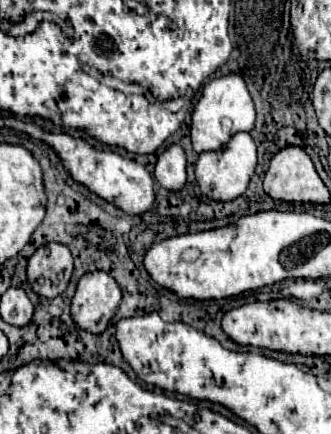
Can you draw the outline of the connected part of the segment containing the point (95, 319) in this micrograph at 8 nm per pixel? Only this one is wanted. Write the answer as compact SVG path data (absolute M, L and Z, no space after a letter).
M87 272L77 282L77 292L71 300L73 320L87 332L101 334L115 316L121 302L119 284L105 272Z

